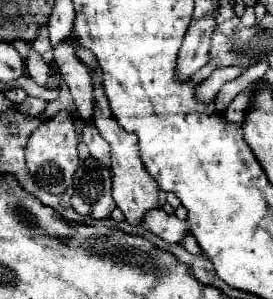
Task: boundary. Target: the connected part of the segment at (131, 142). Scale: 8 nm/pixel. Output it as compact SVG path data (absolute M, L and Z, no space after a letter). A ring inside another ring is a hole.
M99 68L93 70L93 98L95 98L95 114L93 114L93 122L97 126L97 130L103 134L103 138L109 142L111 146L111 172L113 172L113 200L117 202L117 206L123 210L125 218L131 222L131 224L139 224L143 214L151 208L157 208L159 202L157 202L157 192L159 192L159 186L153 178L149 178L141 158L139 158L139 148L137 148L137 138L135 134L123 130L119 126L119 122L115 122L115 116L111 114L111 108L109 108L109 102L107 102L107 96L105 96L105 90L103 90L103 72Z

